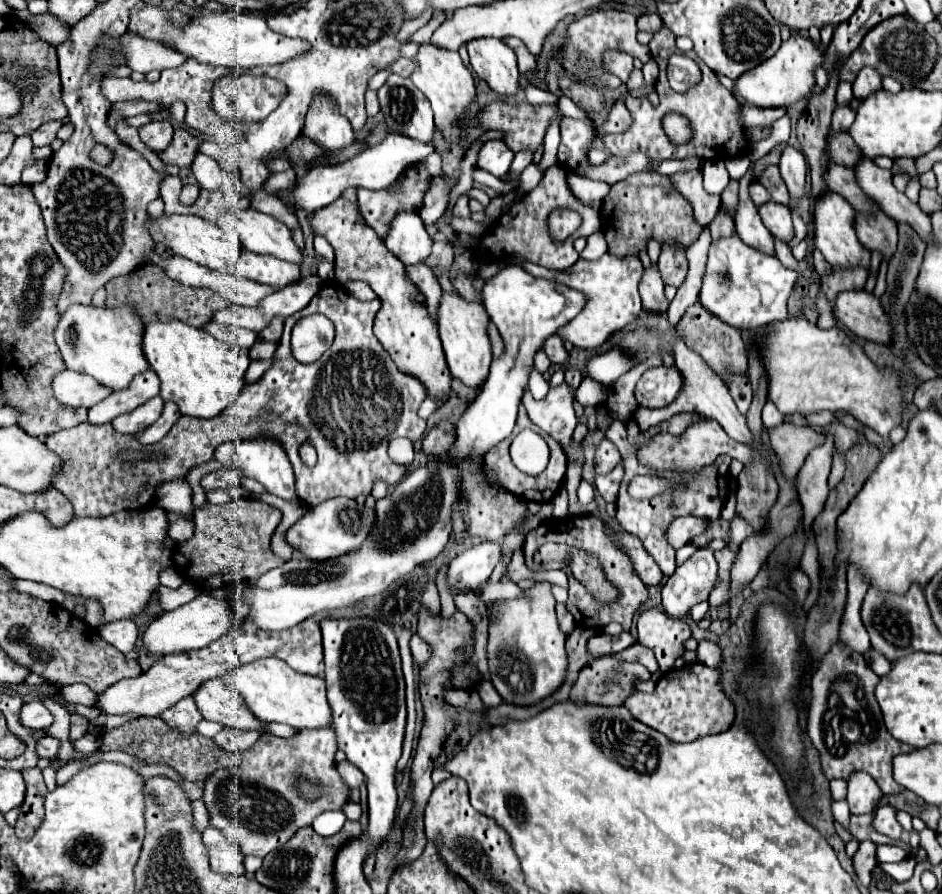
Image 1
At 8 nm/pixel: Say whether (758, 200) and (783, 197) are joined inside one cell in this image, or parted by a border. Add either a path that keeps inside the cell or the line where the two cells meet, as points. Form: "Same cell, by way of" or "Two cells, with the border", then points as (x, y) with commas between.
Two cells, with the border (758, 180), (769, 191), (769, 194), (771, 195), (771, 201)

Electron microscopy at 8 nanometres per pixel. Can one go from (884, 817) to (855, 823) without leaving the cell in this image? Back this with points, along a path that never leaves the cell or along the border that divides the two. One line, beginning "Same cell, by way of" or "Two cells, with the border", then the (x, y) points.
Two cells, with the border (873, 818), (871, 826), (874, 831), (877, 831), (879, 834), (884, 834), (886, 837), (892, 838), (893, 840), (903, 839)

